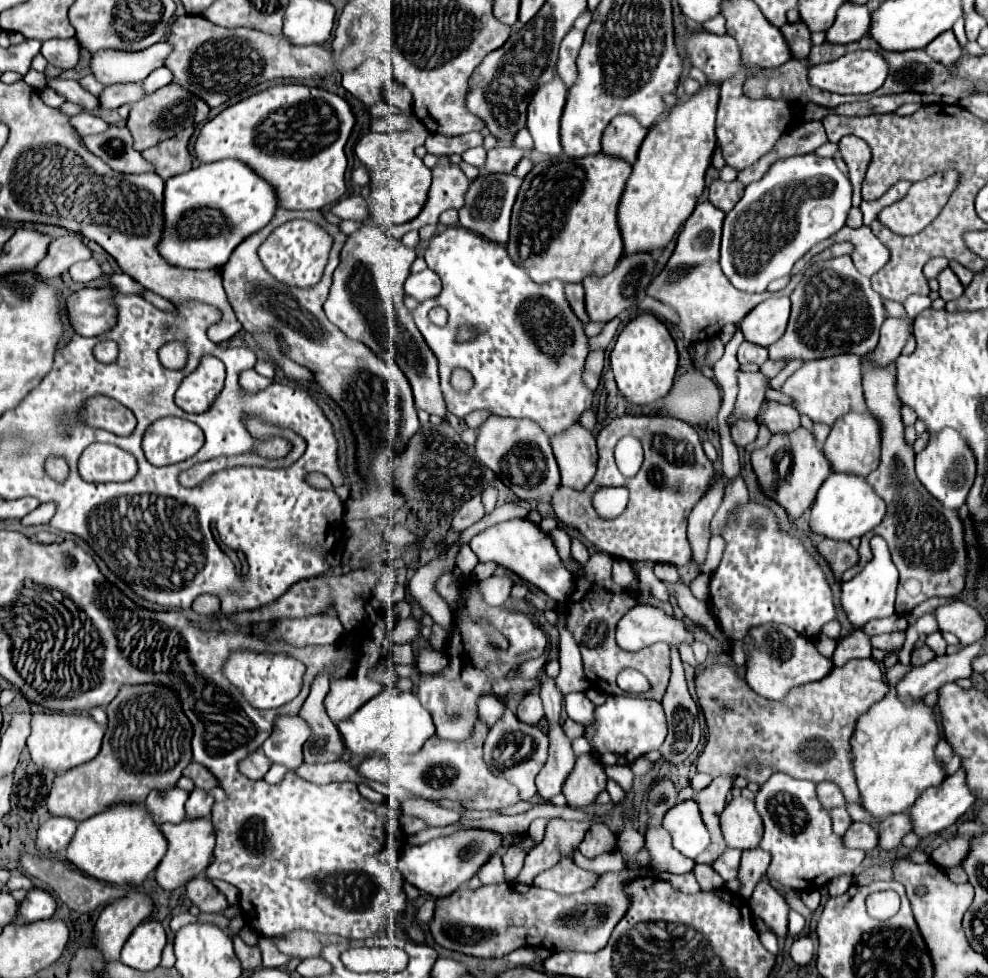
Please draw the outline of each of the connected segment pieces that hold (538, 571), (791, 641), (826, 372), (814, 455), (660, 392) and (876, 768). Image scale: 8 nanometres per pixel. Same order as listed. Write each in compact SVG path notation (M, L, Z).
M511 519L511 521L497 523L497 525L481 531L479 535L475 535L469 541L469 545L481 563L495 561L497 565L517 573L521 579L537 585L541 591L545 591L551 599L555 599L559 603L569 601L569 597L575 589L575 577L561 565L561 559L555 551L551 537L527 519Z
M759 625L749 633L749 669L745 671L745 681L761 697L781 701L791 689L819 681L829 675L831 669L833 661L823 657L813 641L797 637L797 633L793 633L793 629L785 629L785 625Z
M825 357L817 361L805 361L781 387L783 393L793 397L797 409L805 413L813 423L833 425L849 409L867 409L863 397L863 371L859 357Z
M797 427L793 433L773 435L765 447L751 453L751 463L759 477L763 493L783 505L791 521L797 521L815 503L819 487L831 473L831 463L827 461L823 449L819 449L813 433L805 427Z
M641 313L623 327L613 345L609 361L619 393L635 405L649 405L665 397L673 387L673 377L677 371L677 347L667 327L655 315Z
M901 663L885 671L889 693L881 701L877 701L865 715L861 715L851 737L855 755L853 765L863 807L875 817L909 811L925 789L941 785L941 781L947 777L941 761L937 761L935 755L935 747L941 739L935 709L923 699L915 699L911 703L901 701L897 693L897 683L909 671L911 665Z

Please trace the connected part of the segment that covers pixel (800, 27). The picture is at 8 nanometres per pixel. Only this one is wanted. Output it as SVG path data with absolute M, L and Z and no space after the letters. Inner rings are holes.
M785 23L781 27L781 33L785 33L789 47L793 53L797 53L797 59L807 59L811 51L811 31L805 23Z

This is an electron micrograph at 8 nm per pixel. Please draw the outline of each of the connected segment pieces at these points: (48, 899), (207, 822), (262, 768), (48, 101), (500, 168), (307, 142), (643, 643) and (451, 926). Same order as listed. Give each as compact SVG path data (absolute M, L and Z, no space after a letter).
M35 887L21 901L21 909L17 913L15 923L31 923L31 921L39 921L39 919L49 919L49 917L53 917L55 909L57 909L55 897L47 889Z
M201 817L201 819L185 819L177 825L175 823L163 823L161 831L169 841L169 849L157 867L155 879L163 889L173 891L173 889L185 885L187 881L191 881L193 877L201 875L211 865L213 847L215 847L215 829L213 829L213 823L209 817Z
M257 749L255 753L251 753L245 761L241 761L239 769L243 775L247 775L249 779L263 779L263 775L269 771L269 767L273 765L273 761L269 761L265 757L265 753L261 749Z
M45 87L45 89L41 89L39 91L39 95L41 95L41 99L43 99L43 103L45 105L49 105L49 107L61 107L67 99L65 97L61 97L57 91L53 91L51 87Z
M513 145L511 147L495 147L487 153L487 161L483 165L483 169L485 169L483 175L511 173L523 157L525 157L525 153Z
M281 83L227 107L215 119L207 121L195 141L195 153L201 163L213 163L227 157L247 163L251 169L255 169L277 189L279 207L323 209L335 203L347 189L345 187L347 157L343 147L351 135L353 125L355 125L355 115L343 97L319 87Z
M647 605L633 607L617 624L616 642L625 651L639 651L657 641L679 647L683 641L691 645L693 635L685 631L683 621Z
M627 867L617 873L609 871L601 875L601 881L593 889L575 895L559 895L519 883L487 885L475 891L459 887L453 895L437 899L435 917L429 929L441 947L483 959L505 957L525 945L543 947L549 951L599 951L607 945L613 927L629 911L631 897L625 889L635 877L655 877L667 881L681 893L701 891L699 883L693 879L693 871L675 875L655 873L649 869L633 871Z

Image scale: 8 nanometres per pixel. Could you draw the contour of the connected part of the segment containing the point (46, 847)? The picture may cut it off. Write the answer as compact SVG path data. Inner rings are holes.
M49 817L37 831L37 849L39 853L55 855L63 851L73 839L77 821L71 817Z

